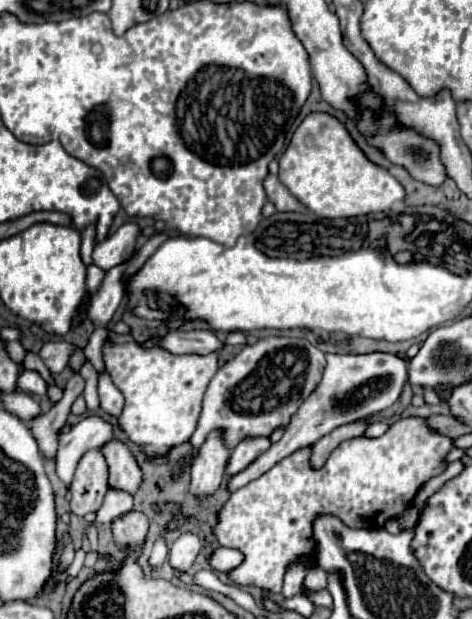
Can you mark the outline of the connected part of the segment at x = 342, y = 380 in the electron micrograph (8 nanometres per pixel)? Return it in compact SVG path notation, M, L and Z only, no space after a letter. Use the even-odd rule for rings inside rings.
M374 351L374 353L362 353L362 355L328 353L326 359L328 363L326 363L320 385L294 413L294 419L286 427L282 439L272 443L266 453L262 453L254 463L250 463L250 467L246 467L246 471L240 471L238 475L232 475L228 479L230 493L242 489L252 479L260 477L270 467L274 467L278 461L292 455L296 449L314 445L318 439L328 435L332 429L352 423L362 417L376 415L392 407L398 401L398 397L402 395L404 385L408 383L408 363L396 353L388 353L388 351Z

